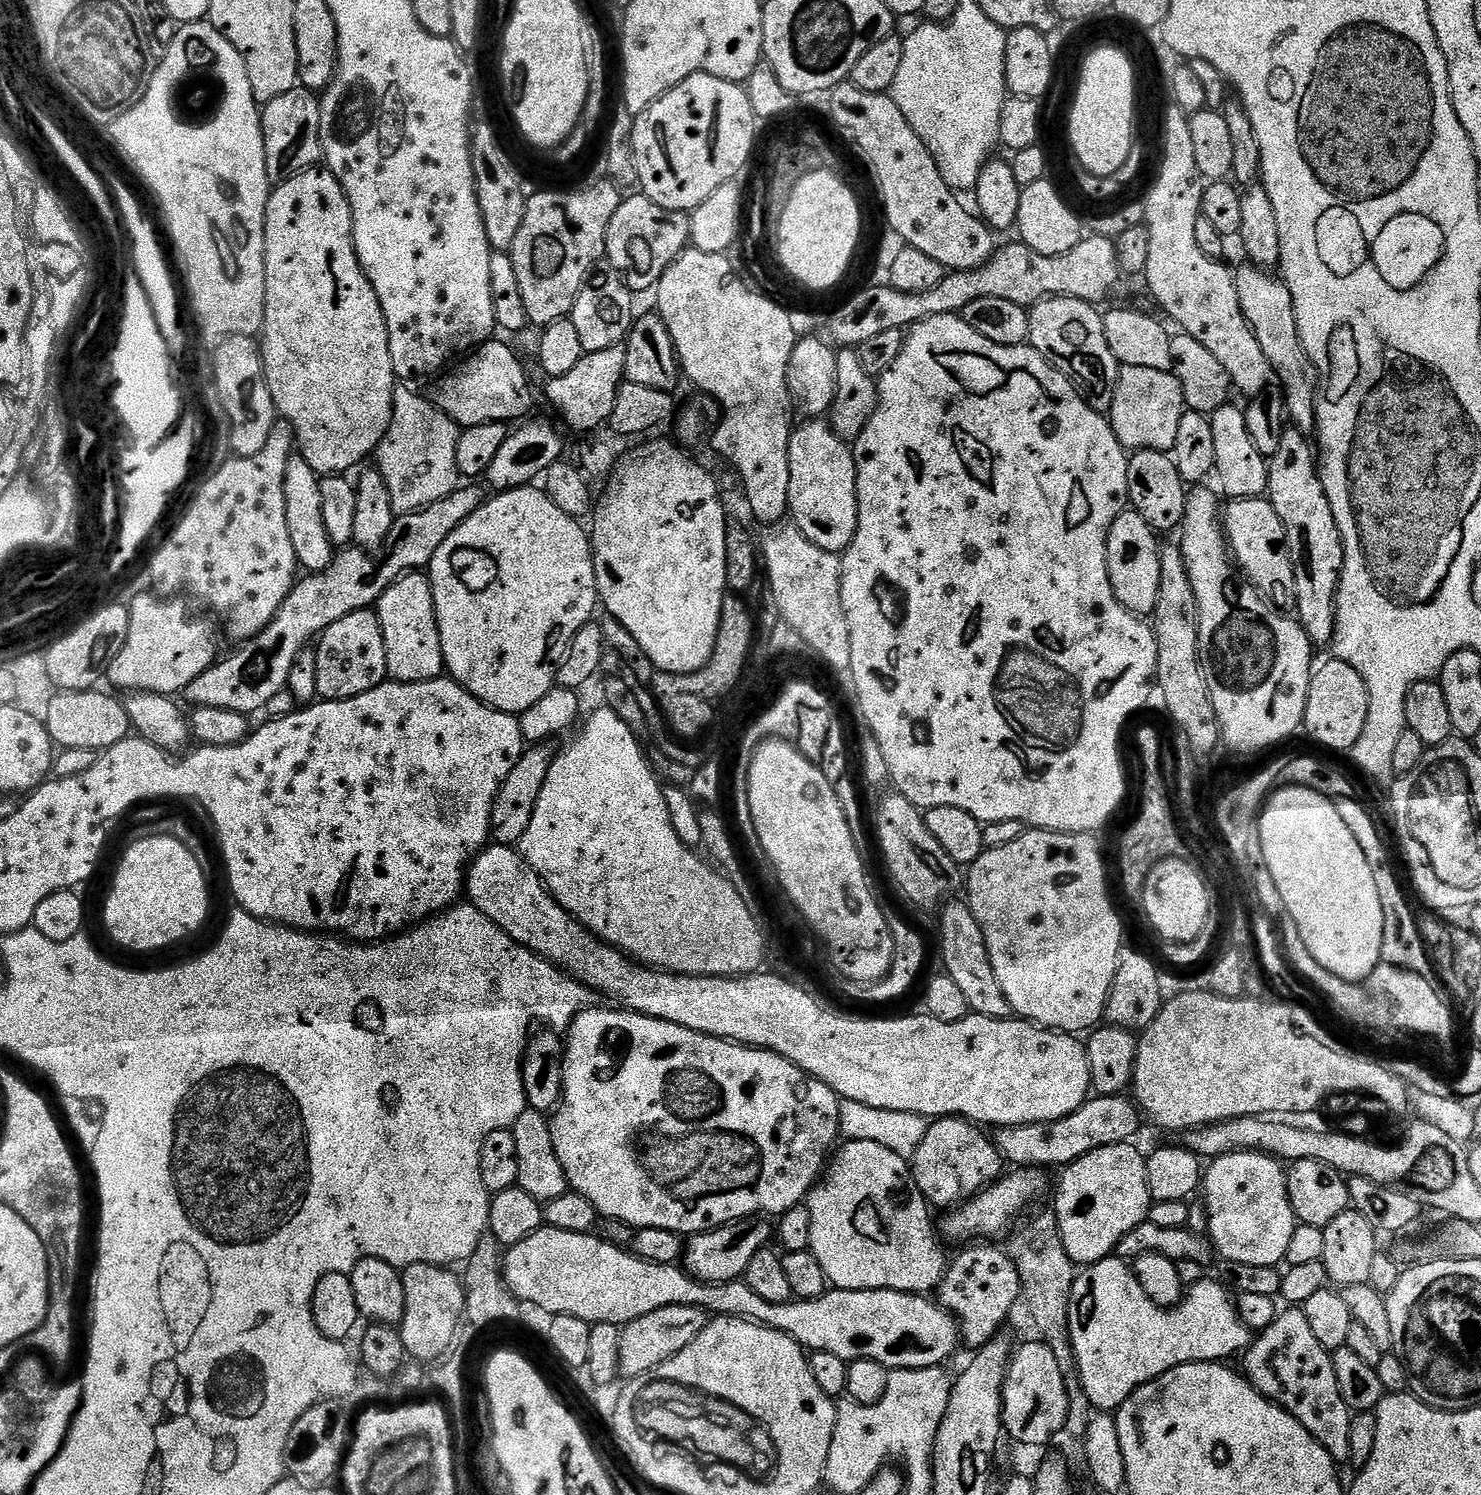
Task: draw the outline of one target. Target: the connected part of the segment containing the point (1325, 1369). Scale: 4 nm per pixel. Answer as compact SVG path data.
M1288 1306L1283 1310L1285 1312L1273 1324L1266 1325L1264 1333L1257 1335L1243 1353L1243 1375L1266 1399L1274 1401L1279 1408L1284 1408L1294 1418L1298 1418L1298 1422L1310 1430L1310 1434L1332 1455L1333 1460L1347 1461L1350 1454L1350 1422L1354 1413L1346 1406L1346 1402L1342 1402L1338 1377L1334 1374L1332 1352L1324 1348L1318 1338L1314 1338L1314 1330L1310 1330L1310 1322L1306 1322L1303 1307Z

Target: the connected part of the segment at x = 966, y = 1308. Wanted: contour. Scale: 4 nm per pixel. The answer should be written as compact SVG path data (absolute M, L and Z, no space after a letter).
M976 1242L965 1247L968 1249L958 1253L956 1261L947 1265L940 1280L938 1303L955 1316L963 1347L971 1350L979 1350L997 1339L996 1331L1007 1322L1012 1307L1022 1296L1014 1262L1003 1247L996 1247L1000 1246L992 1242Z

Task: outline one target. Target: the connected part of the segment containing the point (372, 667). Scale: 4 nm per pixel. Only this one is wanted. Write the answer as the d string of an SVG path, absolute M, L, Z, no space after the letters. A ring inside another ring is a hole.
M375 611L346 614L319 637L314 648L318 676L317 697L320 700L345 700L366 694L389 679L386 646L382 638L380 618Z

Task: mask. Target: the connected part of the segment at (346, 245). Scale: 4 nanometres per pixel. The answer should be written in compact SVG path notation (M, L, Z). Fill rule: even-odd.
M313 166L271 189L264 215L264 261L266 262L266 306L264 307L264 326L258 343L260 357L264 360L264 377L276 411L291 428L298 455L306 458L306 462L310 462L310 466L315 472L319 472L321 477L351 473L350 470L355 464L363 465L365 463L363 460L367 456L369 459L375 453L390 426L398 377L394 370L394 362L390 362L390 338L384 311L378 302L378 294L374 294L374 286L370 286L362 270L352 241L350 202L344 197L342 186L332 172L320 166Z

